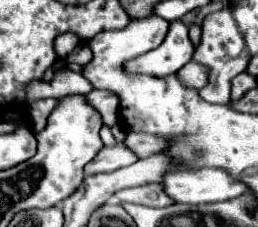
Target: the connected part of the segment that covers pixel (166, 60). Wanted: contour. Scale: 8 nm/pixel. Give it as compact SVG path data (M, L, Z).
M171 21L171 29L157 49L127 61L123 67L127 73L167 77L177 73L193 57L193 43L189 41L189 29L181 21Z

